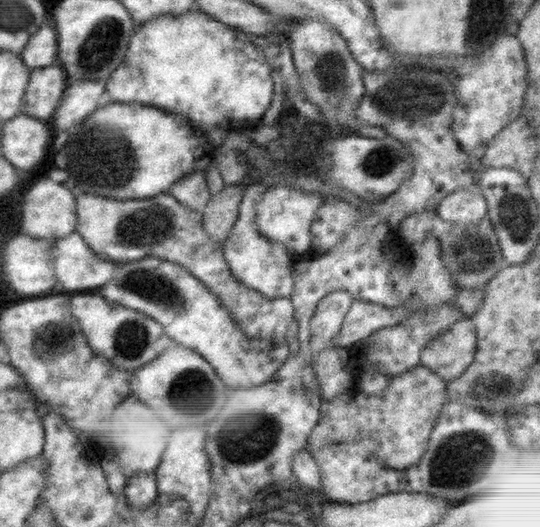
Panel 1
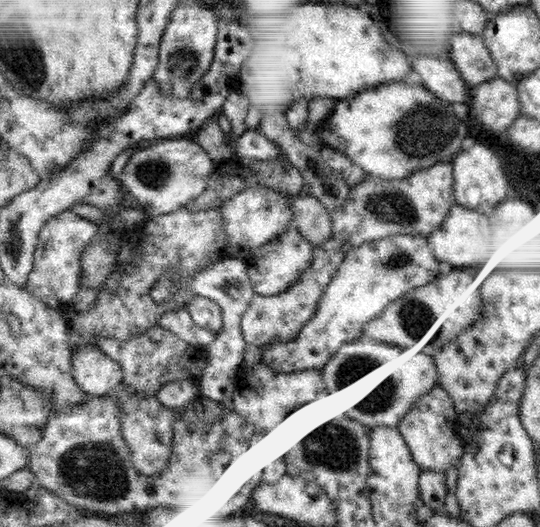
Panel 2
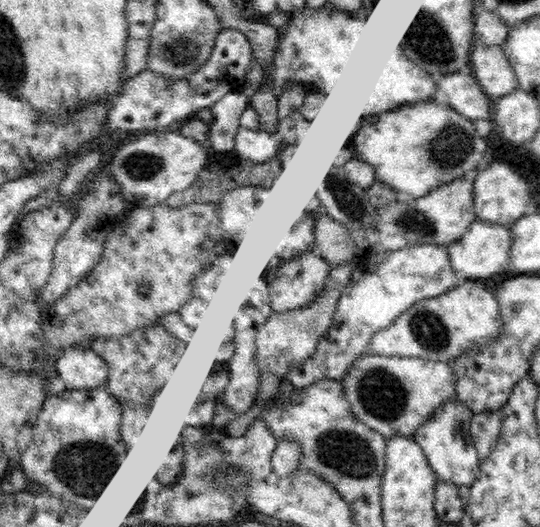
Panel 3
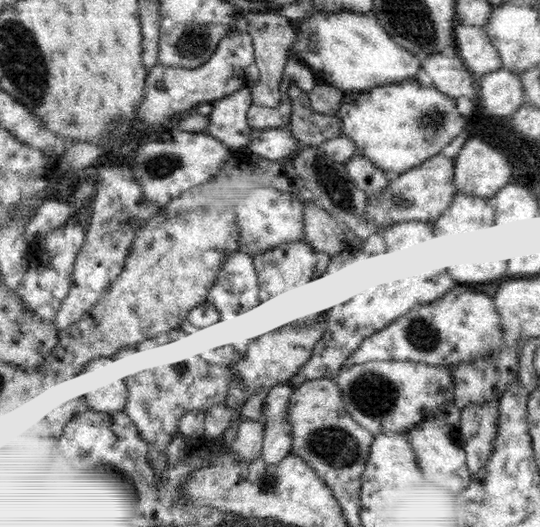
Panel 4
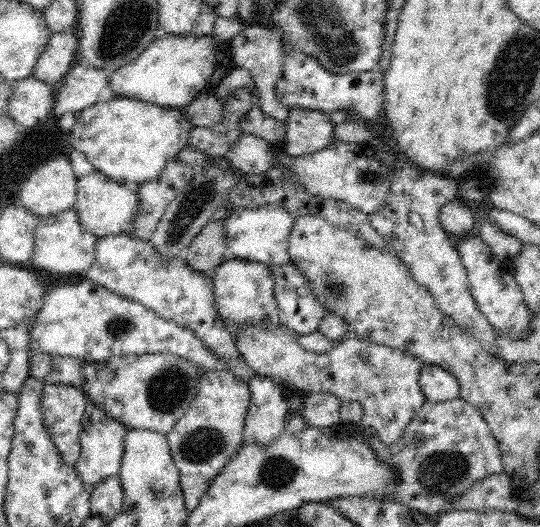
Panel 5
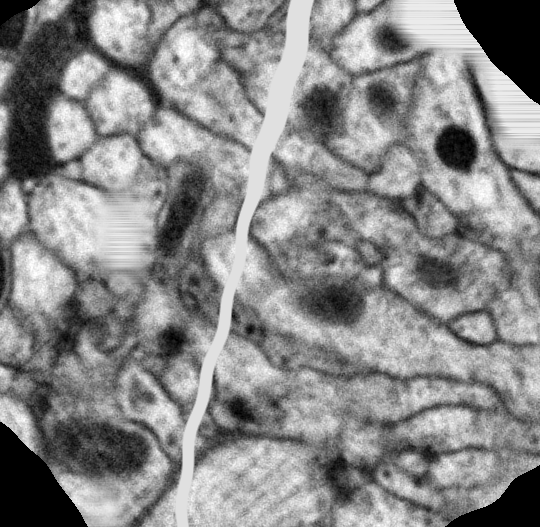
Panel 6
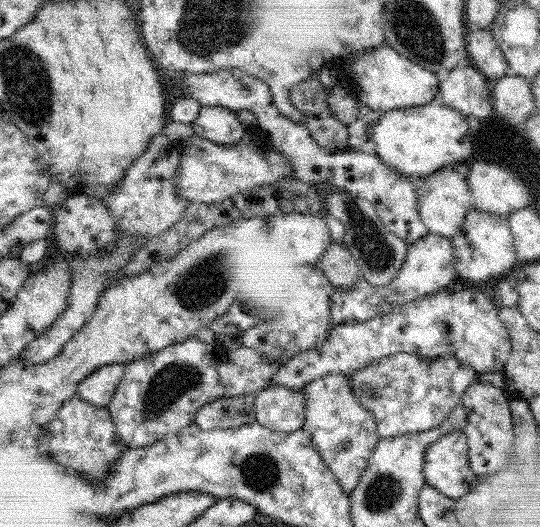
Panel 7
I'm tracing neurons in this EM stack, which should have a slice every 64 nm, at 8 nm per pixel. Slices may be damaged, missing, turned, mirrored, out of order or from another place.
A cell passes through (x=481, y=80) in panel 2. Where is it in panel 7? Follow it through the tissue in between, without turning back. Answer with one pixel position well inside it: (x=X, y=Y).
(x=484, y=49)

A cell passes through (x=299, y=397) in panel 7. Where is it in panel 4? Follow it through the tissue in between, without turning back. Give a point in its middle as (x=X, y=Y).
(x=278, y=445)

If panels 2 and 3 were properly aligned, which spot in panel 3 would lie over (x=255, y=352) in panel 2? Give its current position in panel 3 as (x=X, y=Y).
(x=273, y=367)

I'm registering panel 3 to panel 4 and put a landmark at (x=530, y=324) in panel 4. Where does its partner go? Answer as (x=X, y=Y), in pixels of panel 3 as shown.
(x=539, y=325)

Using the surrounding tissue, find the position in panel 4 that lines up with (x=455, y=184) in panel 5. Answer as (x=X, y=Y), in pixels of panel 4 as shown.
(x=79, y=173)

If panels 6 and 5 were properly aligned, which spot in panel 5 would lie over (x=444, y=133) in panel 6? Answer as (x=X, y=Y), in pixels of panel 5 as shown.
(x=260, y=473)

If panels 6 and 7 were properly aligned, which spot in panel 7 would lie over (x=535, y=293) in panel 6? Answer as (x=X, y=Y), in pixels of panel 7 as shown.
(x=94, y=452)

